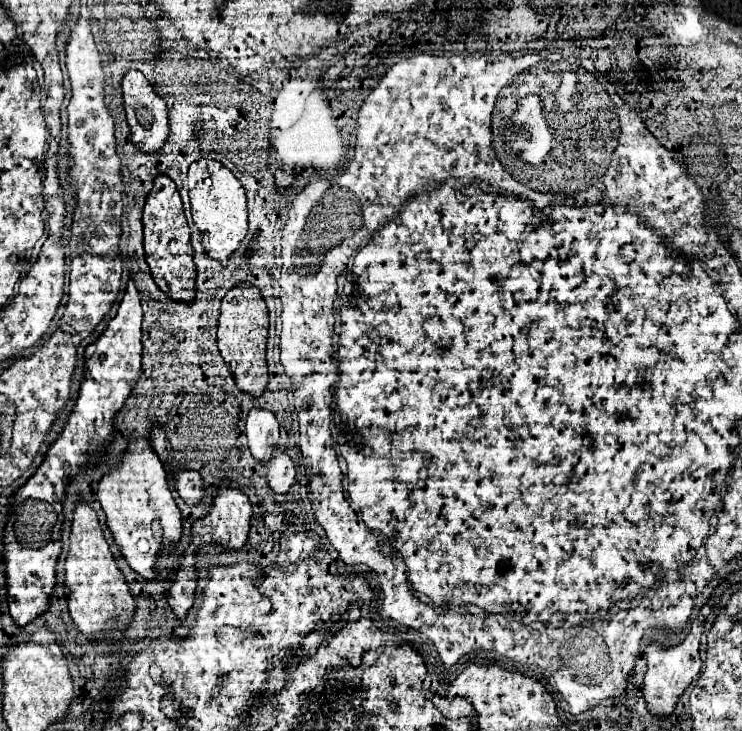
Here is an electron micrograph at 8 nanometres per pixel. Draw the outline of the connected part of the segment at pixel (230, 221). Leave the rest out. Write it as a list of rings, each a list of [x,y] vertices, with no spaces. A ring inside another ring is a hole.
[[[197,159],[189,167],[189,199],[191,199],[191,213],[197,229],[201,231],[201,241],[209,257],[219,259],[225,265],[225,259],[239,247],[241,239],[247,233],[247,209],[245,209],[245,189],[241,187],[239,179],[219,161],[215,159]]]

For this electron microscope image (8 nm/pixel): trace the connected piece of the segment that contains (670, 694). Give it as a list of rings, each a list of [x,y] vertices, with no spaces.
[[[689,635],[683,639],[683,643],[673,645],[669,649],[661,647],[657,641],[651,641],[645,649],[645,657],[647,657],[647,675],[645,675],[645,687],[643,687],[643,695],[645,701],[649,705],[649,711],[653,715],[669,715],[679,699],[679,695],[685,691],[685,687],[697,677],[699,669],[701,669],[701,659],[699,659],[699,641]]]

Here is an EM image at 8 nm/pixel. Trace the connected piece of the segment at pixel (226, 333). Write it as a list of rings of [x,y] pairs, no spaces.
[[[239,283],[235,289],[229,289],[221,301],[221,315],[219,315],[219,353],[223,361],[231,367],[231,373],[237,381],[237,387],[253,397],[259,397],[269,381],[267,361],[265,361],[265,343],[269,331],[269,311],[261,289],[255,285]]]

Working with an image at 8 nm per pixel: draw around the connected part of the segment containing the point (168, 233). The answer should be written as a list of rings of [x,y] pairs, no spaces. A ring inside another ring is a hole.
[[[157,175],[153,181],[153,189],[147,193],[143,205],[143,235],[145,235],[147,263],[159,289],[169,293],[169,297],[175,301],[193,301],[197,271],[193,263],[189,225],[185,219],[185,209],[179,191],[167,175]]]

